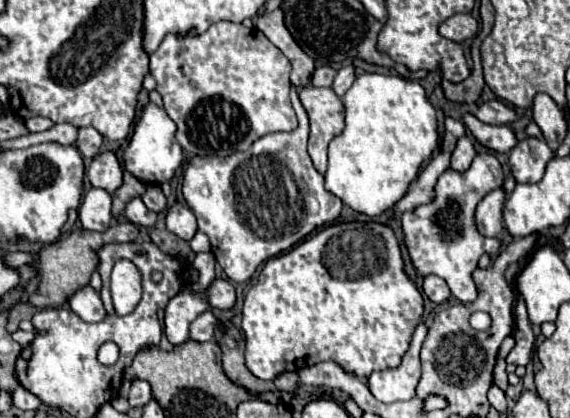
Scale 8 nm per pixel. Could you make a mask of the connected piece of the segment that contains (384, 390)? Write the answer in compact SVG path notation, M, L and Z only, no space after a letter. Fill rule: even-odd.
M419 324L407 354L403 356L403 362L397 368L379 370L367 378L369 390L377 400L397 402L397 400L411 400L415 396L415 386L421 376L419 350L421 350L425 334L427 334L427 326Z

